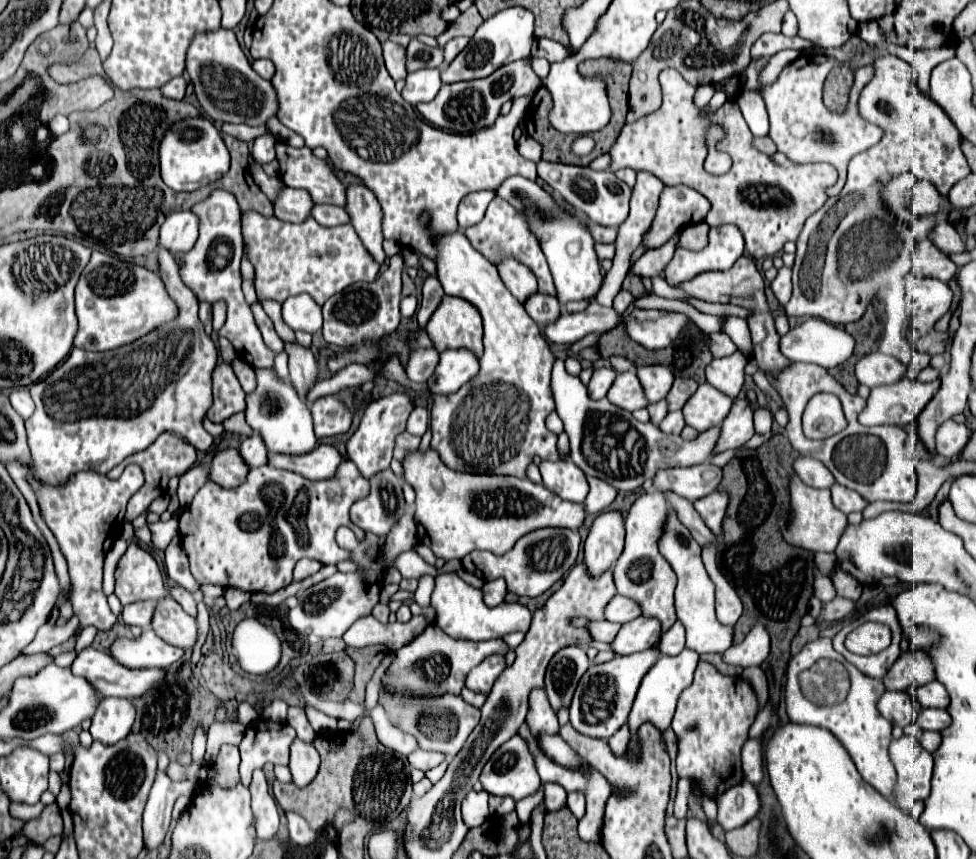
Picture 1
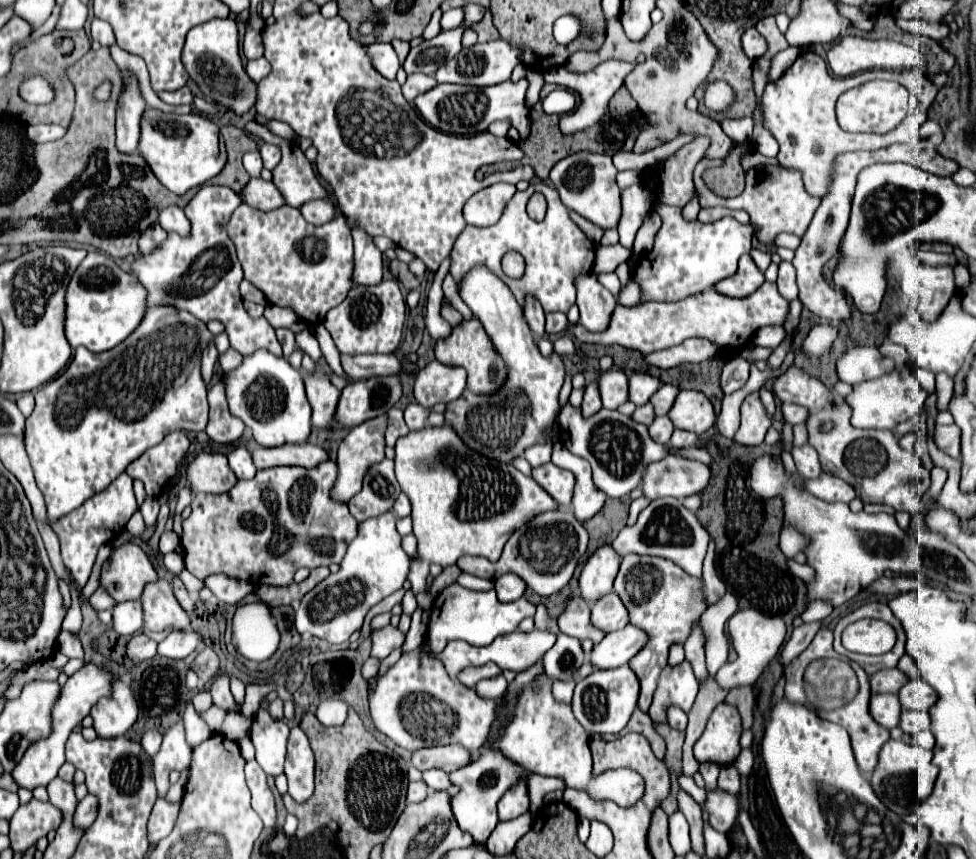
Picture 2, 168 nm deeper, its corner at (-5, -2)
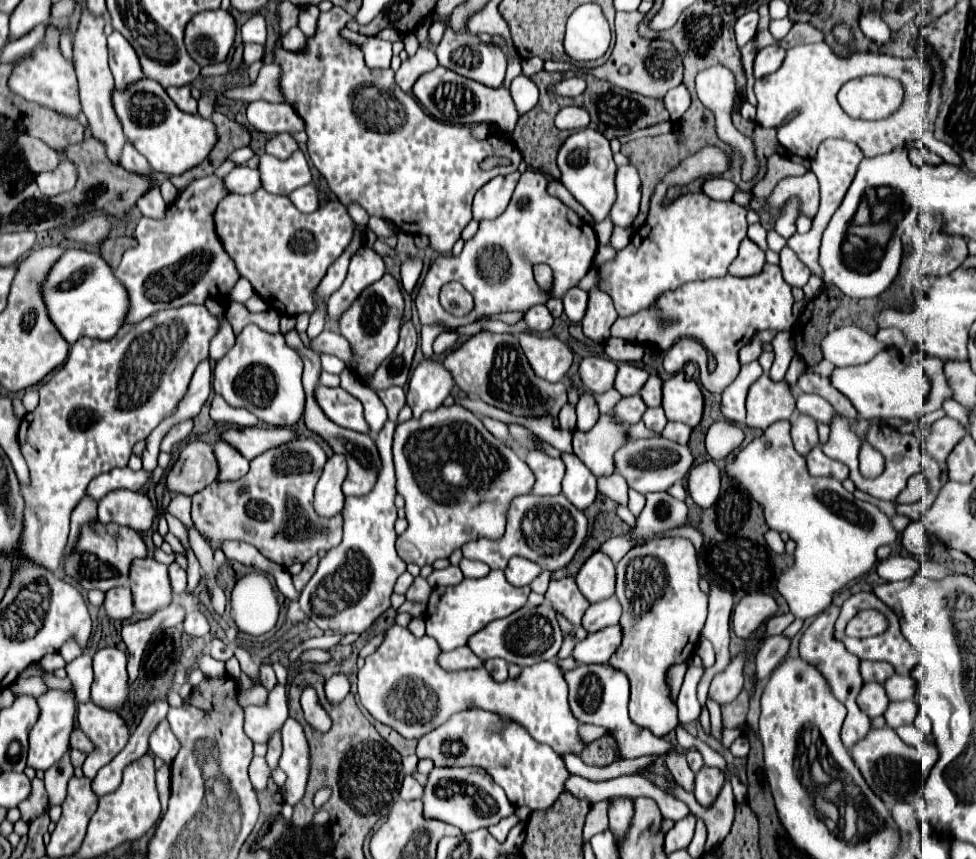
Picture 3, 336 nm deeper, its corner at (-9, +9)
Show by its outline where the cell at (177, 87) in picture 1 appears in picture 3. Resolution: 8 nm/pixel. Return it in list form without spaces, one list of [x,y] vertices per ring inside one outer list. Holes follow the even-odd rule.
[[[181,86],[181,88],[169,88],[167,90],[169,98],[177,104],[179,110],[185,110],[187,114],[195,114],[197,112],[197,100],[191,96],[189,86]]]

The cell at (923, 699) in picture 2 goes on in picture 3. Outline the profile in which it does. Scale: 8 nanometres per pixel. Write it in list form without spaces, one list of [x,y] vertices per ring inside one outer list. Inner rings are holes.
[[[893,674],[883,684],[889,700],[913,700],[917,692],[917,682],[909,674]]]

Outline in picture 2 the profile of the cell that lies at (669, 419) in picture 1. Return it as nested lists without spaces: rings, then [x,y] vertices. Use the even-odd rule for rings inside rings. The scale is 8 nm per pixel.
[[[657,417],[657,419],[649,425],[649,435],[651,435],[657,443],[669,443],[673,431],[675,431],[675,425],[671,423],[669,417]]]

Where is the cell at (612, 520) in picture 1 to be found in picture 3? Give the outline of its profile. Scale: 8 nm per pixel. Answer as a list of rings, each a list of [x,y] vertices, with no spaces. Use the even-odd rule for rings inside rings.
[[[595,552],[579,570],[577,586],[591,602],[605,600],[615,594],[615,564],[603,552]]]

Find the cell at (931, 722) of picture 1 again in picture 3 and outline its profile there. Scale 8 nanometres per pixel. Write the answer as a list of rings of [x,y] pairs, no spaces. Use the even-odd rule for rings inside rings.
[[[905,700],[905,702],[891,702],[887,712],[883,714],[885,722],[889,728],[899,728],[905,724],[913,724],[915,716],[917,716],[917,704],[913,700]]]

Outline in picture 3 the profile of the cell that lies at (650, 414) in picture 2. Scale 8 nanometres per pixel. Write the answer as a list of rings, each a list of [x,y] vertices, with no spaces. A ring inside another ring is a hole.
[[[635,394],[635,396],[627,396],[621,398],[615,408],[611,410],[611,416],[615,422],[623,422],[623,424],[637,424],[645,412],[645,404],[643,400]]]

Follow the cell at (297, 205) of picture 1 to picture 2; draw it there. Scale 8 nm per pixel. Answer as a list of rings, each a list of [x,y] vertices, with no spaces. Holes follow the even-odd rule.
[[[251,179],[245,187],[245,191],[241,193],[243,203],[257,207],[261,211],[275,211],[279,207],[283,207],[283,195],[279,195],[277,187],[271,181],[263,181],[263,179]]]

